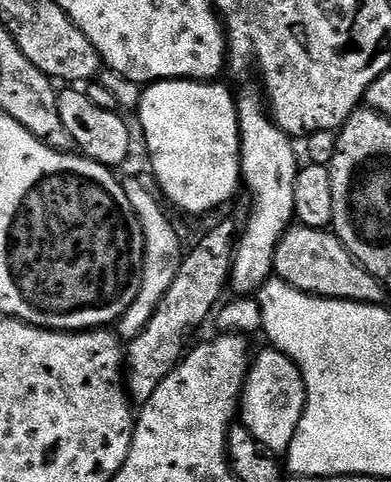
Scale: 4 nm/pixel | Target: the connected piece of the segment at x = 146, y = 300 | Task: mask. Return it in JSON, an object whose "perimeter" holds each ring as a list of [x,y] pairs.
{"perimeter":[[[137,176],[123,177],[122,187],[128,192],[128,200],[132,204],[132,208],[140,220],[140,228],[144,232],[142,275],[146,277],[146,286],[140,286],[136,300],[132,302],[132,306],[116,324],[119,337],[129,342],[147,326],[148,321],[155,314],[156,308],[159,307],[160,300],[164,298],[164,293],[171,288],[172,280],[180,272],[180,264],[184,257],[184,245],[182,246],[182,238],[178,235],[177,228],[170,223],[169,216],[162,211],[163,203],[155,194],[143,189]]]}

